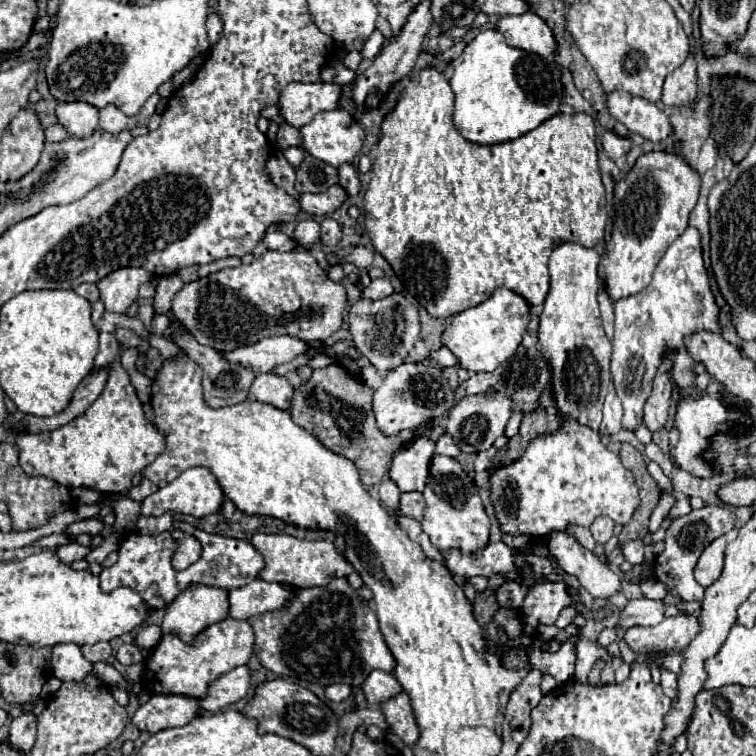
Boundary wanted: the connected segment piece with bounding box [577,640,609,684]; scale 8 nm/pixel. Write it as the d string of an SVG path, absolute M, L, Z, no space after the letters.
M579 640L577 646L579 652L579 660L577 660L577 674L579 674L579 682L587 684L587 674L593 668L593 664L603 658L605 662L609 660L609 654L605 648L599 648L597 642L589 642L589 640Z

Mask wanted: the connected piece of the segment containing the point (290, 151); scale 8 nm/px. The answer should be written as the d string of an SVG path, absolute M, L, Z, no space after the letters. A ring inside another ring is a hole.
M287 148L287 150L283 150L283 156L289 160L289 164L291 164L293 168L297 168L297 166L303 162L305 150L303 150L303 148Z

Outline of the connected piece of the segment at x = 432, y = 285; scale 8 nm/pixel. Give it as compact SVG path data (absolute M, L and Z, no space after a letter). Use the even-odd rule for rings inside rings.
M435 68L419 70L417 76L413 76L411 82L407 84L407 88L403 90L401 100L397 102L395 110L389 116L385 116L385 120L381 124L381 140L375 148L371 182L369 182L367 192L365 192L365 232L371 238L375 250L391 264L393 272L403 282L407 292L433 318L449 318L449 316L455 316L471 306L477 306L477 304L485 302L497 288L513 290L515 294L523 296L529 302L529 306L537 308L545 302L545 296L549 292L547 262L549 262L551 250L563 242L577 242L585 248L595 248L603 242L609 214L607 214L605 188L603 188L599 166L597 166L595 139L593 118L587 114L575 112L575 114L555 114L553 118L539 124L535 130L531 130L531 132L527 132L511 142L493 144L493 146L479 146L479 144L467 142L453 126L453 92L451 92L449 82Z

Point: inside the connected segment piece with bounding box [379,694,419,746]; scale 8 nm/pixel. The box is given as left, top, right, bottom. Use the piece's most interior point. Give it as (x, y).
(397, 711)

